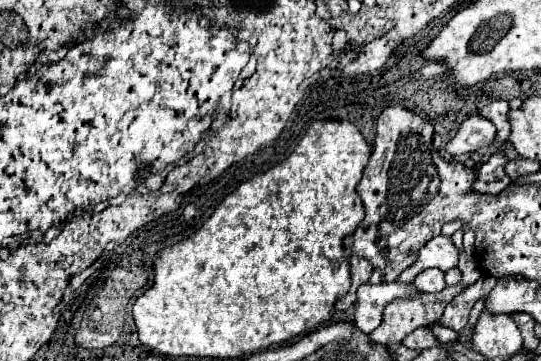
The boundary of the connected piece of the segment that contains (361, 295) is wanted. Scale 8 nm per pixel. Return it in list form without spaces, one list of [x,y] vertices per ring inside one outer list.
[[[362,283],[356,289],[356,303],[354,303],[354,323],[362,333],[372,333],[382,323],[382,311],[394,299],[404,299],[418,295],[414,283]]]

